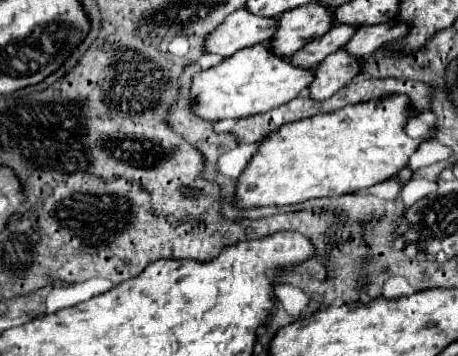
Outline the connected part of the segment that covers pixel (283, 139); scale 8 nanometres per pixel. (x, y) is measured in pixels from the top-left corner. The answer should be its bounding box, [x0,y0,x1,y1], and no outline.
[234,95,432,207]

